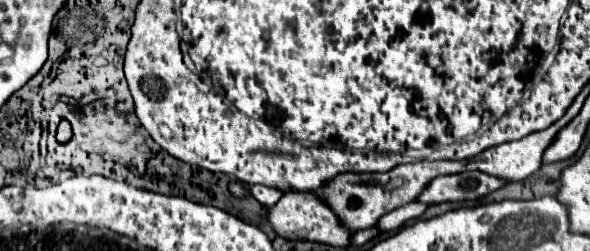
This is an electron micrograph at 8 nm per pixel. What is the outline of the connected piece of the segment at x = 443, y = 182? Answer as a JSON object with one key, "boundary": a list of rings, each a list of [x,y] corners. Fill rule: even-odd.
{"boundary":[[[465,171],[457,175],[443,175],[429,183],[421,193],[419,201],[425,205],[443,203],[443,201],[477,201],[491,191],[497,191],[505,185],[505,179],[481,171]]]}

